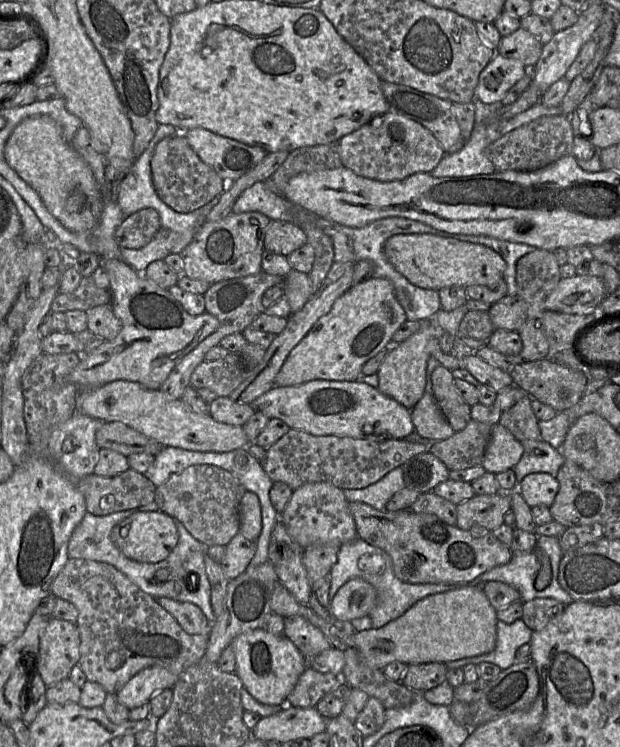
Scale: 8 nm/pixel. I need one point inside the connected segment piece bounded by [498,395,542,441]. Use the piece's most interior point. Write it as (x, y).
(519, 419)

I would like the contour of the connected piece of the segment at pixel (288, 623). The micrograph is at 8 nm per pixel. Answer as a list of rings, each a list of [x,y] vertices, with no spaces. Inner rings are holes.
[[[302,616],[284,617],[285,635],[307,661],[332,647],[324,633]]]

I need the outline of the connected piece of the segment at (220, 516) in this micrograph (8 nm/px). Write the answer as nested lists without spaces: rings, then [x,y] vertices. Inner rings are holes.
[[[197,464],[173,474],[165,483],[156,487],[153,502],[158,505],[159,511],[180,521],[188,532],[205,547],[226,546],[239,533],[239,505],[246,491],[241,482],[229,471],[214,465]]]

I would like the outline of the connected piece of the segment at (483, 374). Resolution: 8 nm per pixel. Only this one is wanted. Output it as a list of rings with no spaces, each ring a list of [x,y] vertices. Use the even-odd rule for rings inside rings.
[[[475,353],[462,357],[461,364],[462,368],[467,369],[479,383],[496,393],[514,385],[509,371],[504,371],[487,363]]]

